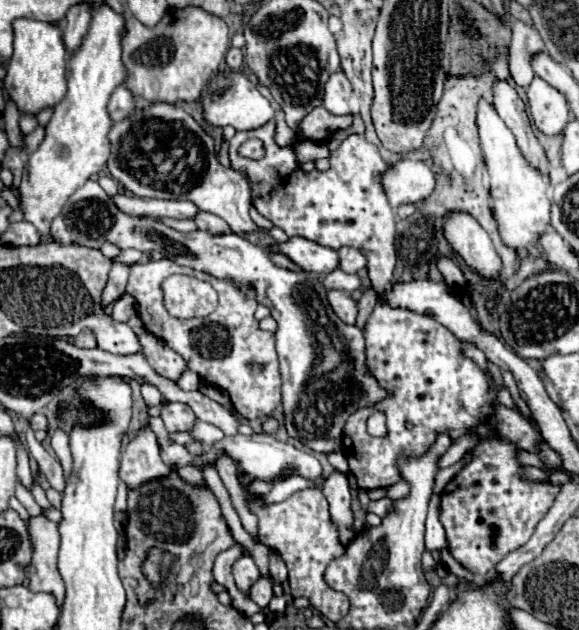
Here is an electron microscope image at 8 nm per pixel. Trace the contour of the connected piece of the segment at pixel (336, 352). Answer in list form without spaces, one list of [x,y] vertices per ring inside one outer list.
[[[92,180],[70,196],[60,216],[52,222],[50,234],[60,244],[76,242],[88,248],[100,248],[104,242],[112,242],[118,248],[156,250],[180,266],[208,272],[218,280],[228,280],[242,292],[252,288],[256,302],[268,306],[270,316],[278,324],[274,336],[282,374],[284,426],[290,438],[300,440],[314,452],[336,452],[348,416],[360,408],[376,406],[386,398],[386,390],[380,388],[378,380],[368,372],[364,334],[356,326],[344,324],[334,314],[320,276],[276,266],[266,250],[242,236],[218,236],[204,230],[182,234],[150,218],[132,218],[120,212],[112,198]]]

